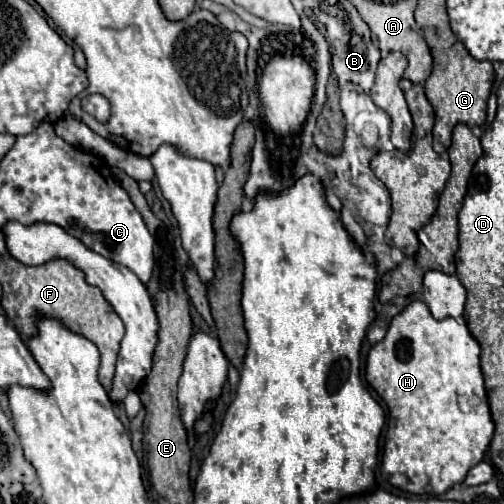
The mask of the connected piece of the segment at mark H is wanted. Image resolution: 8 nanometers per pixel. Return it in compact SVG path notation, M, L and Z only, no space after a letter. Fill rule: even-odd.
M412 301L392 319L386 337L370 349L366 379L388 405L382 473L394 487L412 495L442 495L452 485L462 483L470 467L482 461L492 441L494 421L480 371L480 347L464 323L452 317L438 321L422 301Z

